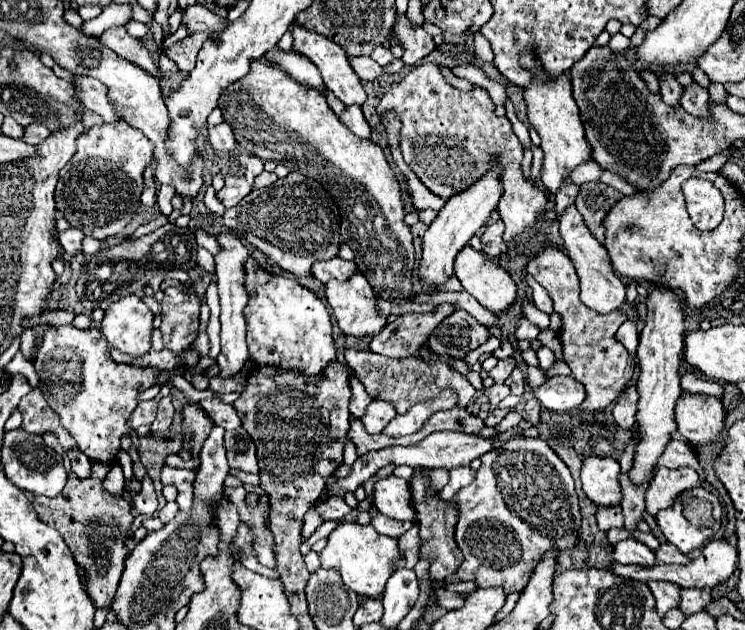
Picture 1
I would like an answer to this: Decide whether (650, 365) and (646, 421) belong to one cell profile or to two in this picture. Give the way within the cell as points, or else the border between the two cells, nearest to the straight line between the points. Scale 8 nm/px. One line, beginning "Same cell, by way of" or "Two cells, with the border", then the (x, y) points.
Same cell, by way of (661, 363), (659, 390)

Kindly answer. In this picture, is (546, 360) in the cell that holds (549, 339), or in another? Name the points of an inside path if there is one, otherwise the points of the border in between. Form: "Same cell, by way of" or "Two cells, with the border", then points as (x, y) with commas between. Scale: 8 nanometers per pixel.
Two cells, with the border (544, 346), (549, 348), (554, 353), (557, 362)

